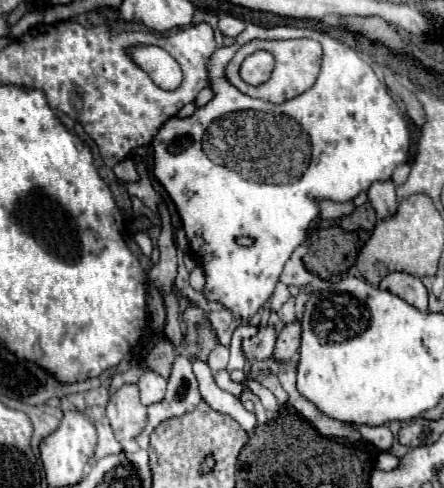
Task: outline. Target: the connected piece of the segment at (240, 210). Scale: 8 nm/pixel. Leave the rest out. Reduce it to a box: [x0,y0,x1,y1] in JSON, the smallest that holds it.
[152,23,410,321]

